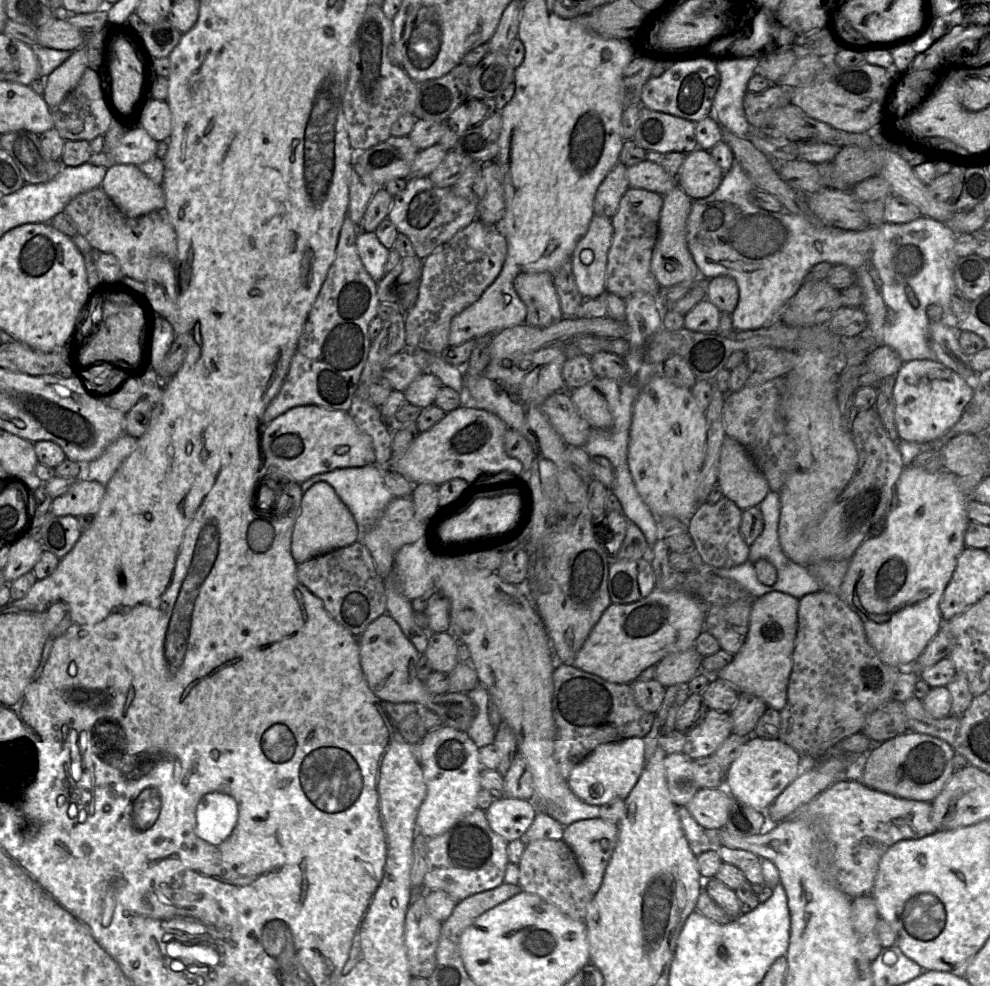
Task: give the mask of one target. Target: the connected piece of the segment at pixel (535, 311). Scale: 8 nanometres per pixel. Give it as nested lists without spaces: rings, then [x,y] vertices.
[[[520,273],[514,279],[514,288],[526,306],[527,325],[548,327],[563,318],[552,274]]]

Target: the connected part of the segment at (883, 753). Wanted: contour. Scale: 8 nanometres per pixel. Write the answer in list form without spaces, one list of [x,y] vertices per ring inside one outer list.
[[[907,731],[873,745],[861,763],[860,781],[895,797],[931,803],[955,772],[952,765],[955,754],[948,743],[937,737]]]

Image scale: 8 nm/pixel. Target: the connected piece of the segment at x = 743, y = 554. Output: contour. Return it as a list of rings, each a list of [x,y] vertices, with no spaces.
[[[722,498],[714,503],[701,503],[688,520],[688,533],[691,536],[702,561],[716,568],[731,568],[748,560],[750,546],[740,532],[742,510],[730,499]]]

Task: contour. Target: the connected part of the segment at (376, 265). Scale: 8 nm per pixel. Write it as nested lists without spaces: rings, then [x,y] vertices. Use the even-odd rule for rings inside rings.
[[[359,231],[356,247],[366,271],[376,282],[385,275],[385,263],[389,249],[381,244],[374,232]]]

